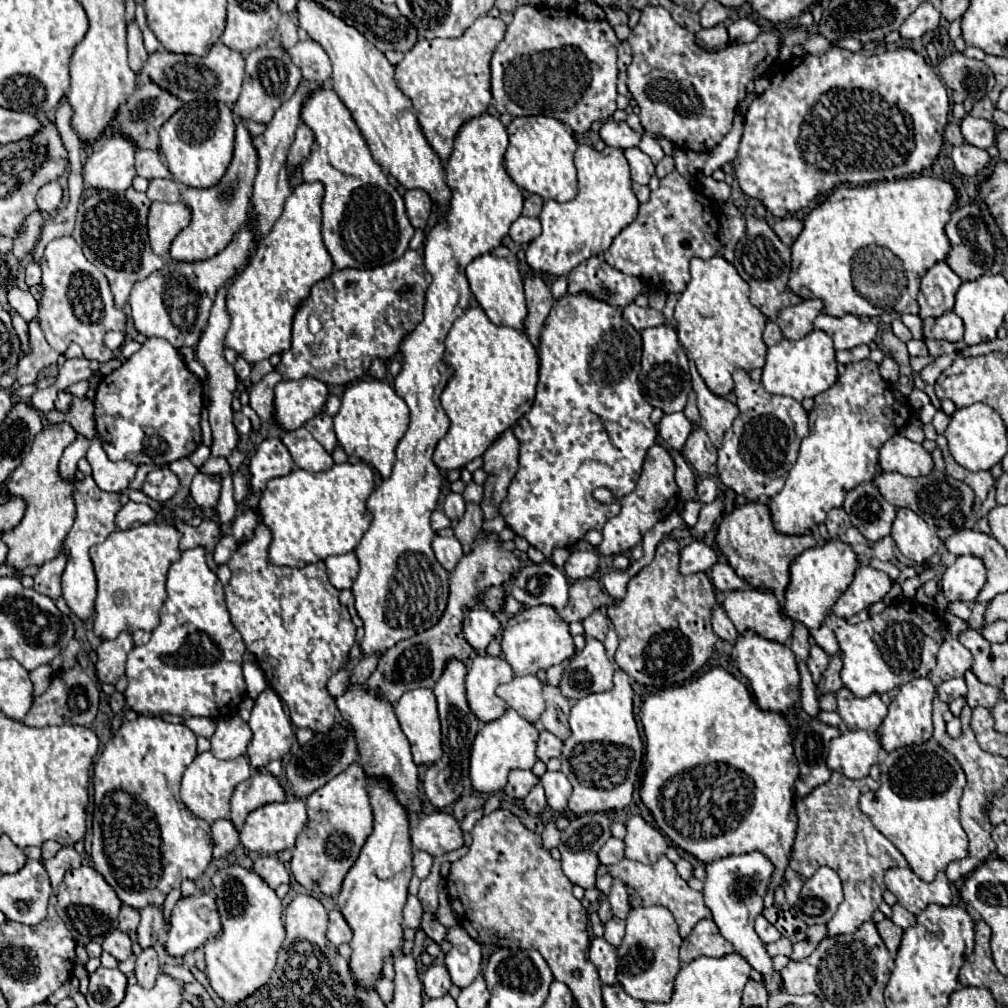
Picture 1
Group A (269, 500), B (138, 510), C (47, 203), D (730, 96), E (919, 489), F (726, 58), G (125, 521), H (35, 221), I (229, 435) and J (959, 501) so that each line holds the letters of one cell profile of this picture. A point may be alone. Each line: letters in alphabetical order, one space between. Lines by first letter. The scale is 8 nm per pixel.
A
B G
C
D F
E J
H
I

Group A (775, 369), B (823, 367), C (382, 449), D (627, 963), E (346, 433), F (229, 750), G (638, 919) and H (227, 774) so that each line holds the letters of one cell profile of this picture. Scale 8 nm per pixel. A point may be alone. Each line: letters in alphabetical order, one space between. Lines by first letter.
A B
C E
D G
F
H

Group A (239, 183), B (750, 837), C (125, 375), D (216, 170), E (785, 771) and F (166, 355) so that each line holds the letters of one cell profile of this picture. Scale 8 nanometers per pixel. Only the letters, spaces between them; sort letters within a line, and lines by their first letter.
A
B E
C F
D

